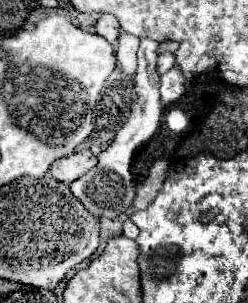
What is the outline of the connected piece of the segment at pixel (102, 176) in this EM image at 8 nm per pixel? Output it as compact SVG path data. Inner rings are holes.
M142 37L140 39L140 49L138 49L138 69L136 69L136 91L138 97L132 103L132 111L124 127L118 131L114 137L112 145L104 149L98 155L98 165L90 169L82 179L76 179L70 189L72 193L82 201L82 205L96 217L108 217L114 219L122 213L130 211L130 203L134 201L134 183L132 183L132 173L130 173L130 163L134 151L146 143L158 129L160 117L162 117L162 101L160 101L160 73L156 71L156 61L158 61L158 41Z

